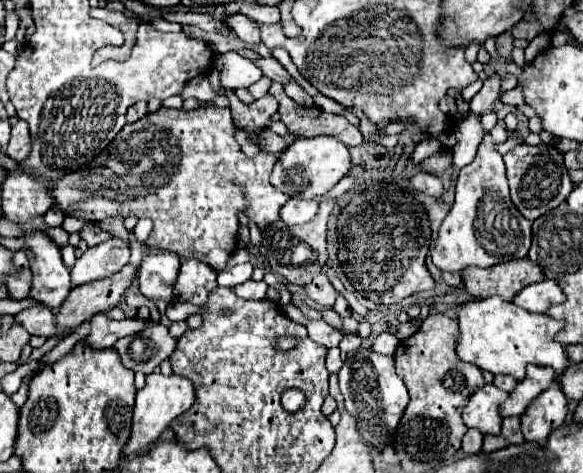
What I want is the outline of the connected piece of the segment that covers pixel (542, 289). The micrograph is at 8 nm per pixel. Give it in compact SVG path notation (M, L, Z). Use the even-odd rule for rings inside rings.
M546 279L540 283L532 283L528 287L524 287L516 297L514 303L526 311L532 313L546 313L552 305L556 303L564 303L564 291L558 287L556 281Z

